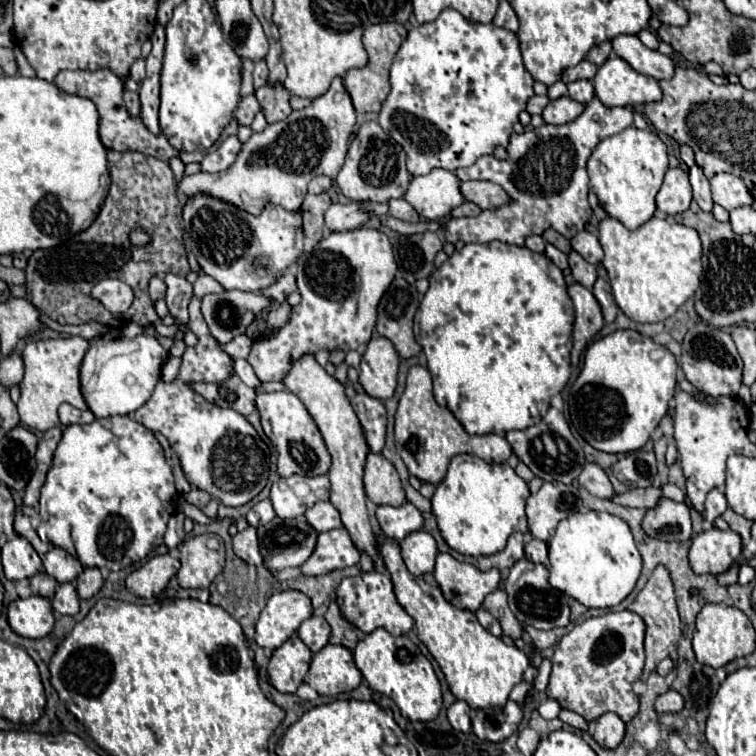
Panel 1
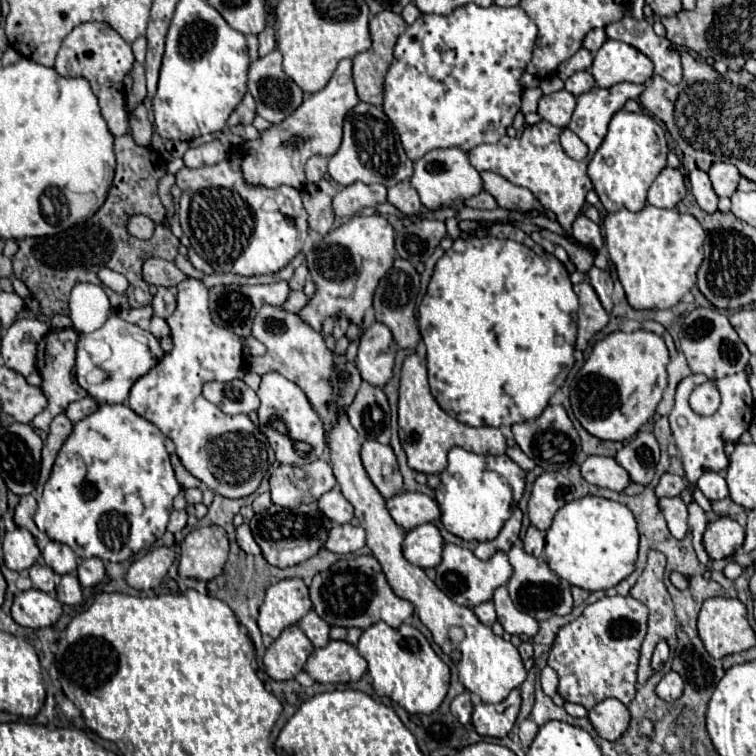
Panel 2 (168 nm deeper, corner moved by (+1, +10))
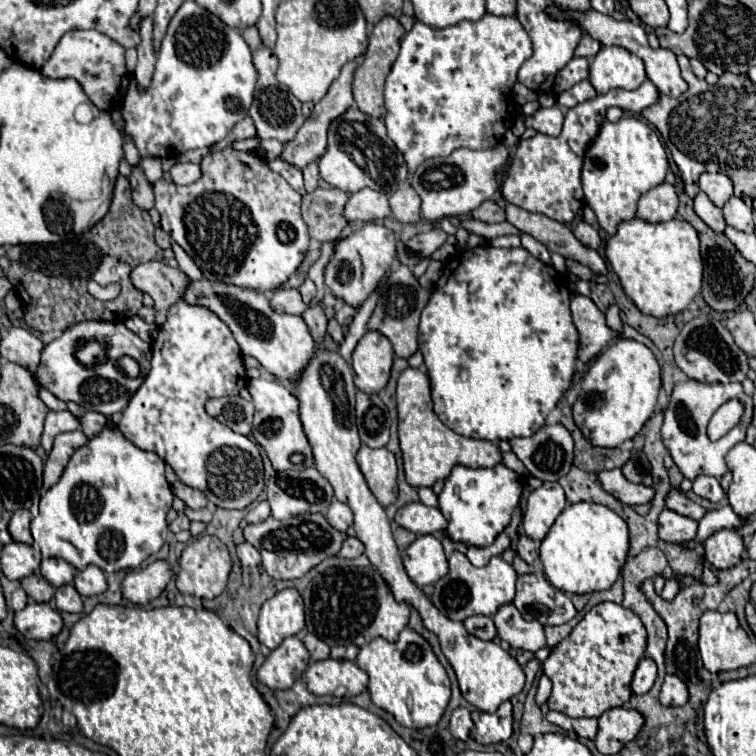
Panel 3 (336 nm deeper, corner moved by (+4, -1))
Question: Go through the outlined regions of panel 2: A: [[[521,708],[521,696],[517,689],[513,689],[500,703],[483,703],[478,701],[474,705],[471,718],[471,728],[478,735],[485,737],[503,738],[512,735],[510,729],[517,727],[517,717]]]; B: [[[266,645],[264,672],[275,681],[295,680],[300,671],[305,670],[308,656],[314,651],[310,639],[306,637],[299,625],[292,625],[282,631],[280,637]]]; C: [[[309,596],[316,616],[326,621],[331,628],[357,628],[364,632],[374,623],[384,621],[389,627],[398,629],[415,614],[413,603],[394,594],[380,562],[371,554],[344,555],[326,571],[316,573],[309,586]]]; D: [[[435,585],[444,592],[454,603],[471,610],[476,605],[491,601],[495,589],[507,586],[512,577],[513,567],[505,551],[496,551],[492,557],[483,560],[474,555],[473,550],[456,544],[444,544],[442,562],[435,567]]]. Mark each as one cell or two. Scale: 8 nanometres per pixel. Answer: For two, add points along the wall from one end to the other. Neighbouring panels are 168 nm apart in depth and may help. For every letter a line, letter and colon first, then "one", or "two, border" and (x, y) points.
A: one
B: one
C: one
D: one

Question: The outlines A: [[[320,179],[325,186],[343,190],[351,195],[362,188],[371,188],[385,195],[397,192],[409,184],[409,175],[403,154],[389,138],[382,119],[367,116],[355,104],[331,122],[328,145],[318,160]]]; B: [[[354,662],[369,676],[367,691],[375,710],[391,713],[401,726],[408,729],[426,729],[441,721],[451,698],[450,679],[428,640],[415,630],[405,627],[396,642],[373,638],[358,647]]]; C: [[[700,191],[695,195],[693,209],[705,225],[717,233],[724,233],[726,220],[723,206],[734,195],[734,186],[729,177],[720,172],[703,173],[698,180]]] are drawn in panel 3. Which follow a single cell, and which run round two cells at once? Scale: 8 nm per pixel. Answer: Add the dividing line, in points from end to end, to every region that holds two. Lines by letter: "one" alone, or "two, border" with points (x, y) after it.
A: one
B: one
C: two, border (700, 191), (711, 200), (721, 209)

